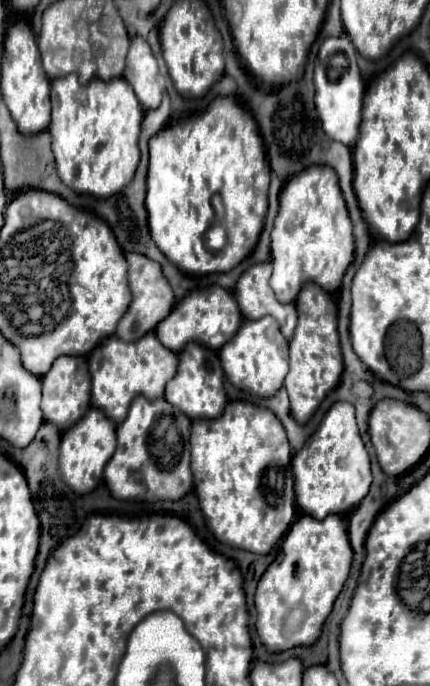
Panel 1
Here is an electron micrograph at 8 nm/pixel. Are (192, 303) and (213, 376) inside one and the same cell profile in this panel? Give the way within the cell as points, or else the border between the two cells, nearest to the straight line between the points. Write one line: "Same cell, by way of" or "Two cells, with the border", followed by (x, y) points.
Two cells, with the border (178, 355), (193, 342), (218, 353)

